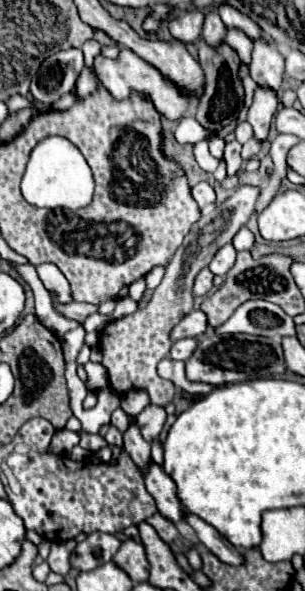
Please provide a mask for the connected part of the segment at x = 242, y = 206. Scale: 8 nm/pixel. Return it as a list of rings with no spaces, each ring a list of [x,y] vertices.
[[[239,186],[239,190],[235,190],[225,202],[215,206],[215,210],[211,214],[201,216],[199,222],[195,222],[191,232],[185,236],[185,240],[179,246],[179,250],[175,252],[175,256],[171,258],[171,262],[165,270],[163,282],[155,288],[153,298],[147,304],[147,308],[137,310],[131,316],[123,316],[123,318],[107,324],[107,328],[101,334],[99,350],[103,354],[101,364],[109,372],[109,384],[113,390],[123,394],[131,388],[141,388],[149,394],[151,404],[157,404],[157,406],[165,406],[167,402],[173,400],[173,396],[175,396],[173,382],[161,378],[157,374],[155,366],[159,360],[163,360],[169,354],[171,328],[185,314],[189,314],[193,310],[191,288],[193,288],[195,276],[199,274],[199,270],[203,270],[211,262],[215,252],[221,246],[229,244],[233,240],[233,236],[239,232],[239,228],[247,224],[249,216],[253,214],[257,196],[259,196],[257,186]]]

